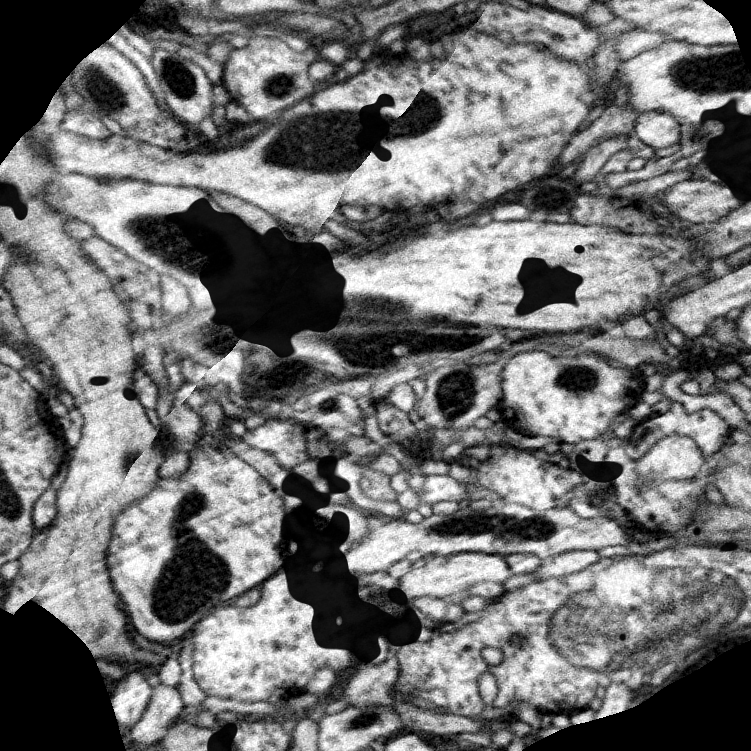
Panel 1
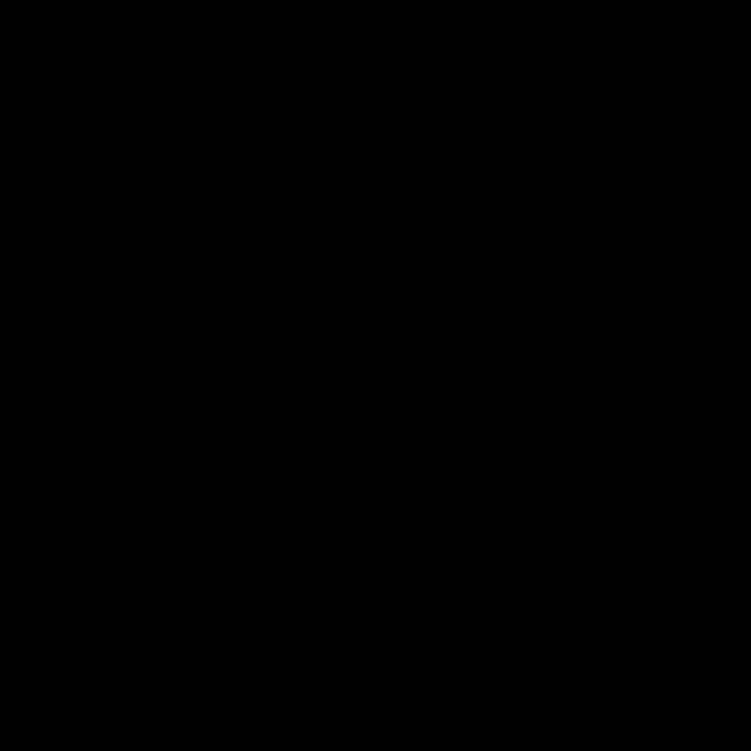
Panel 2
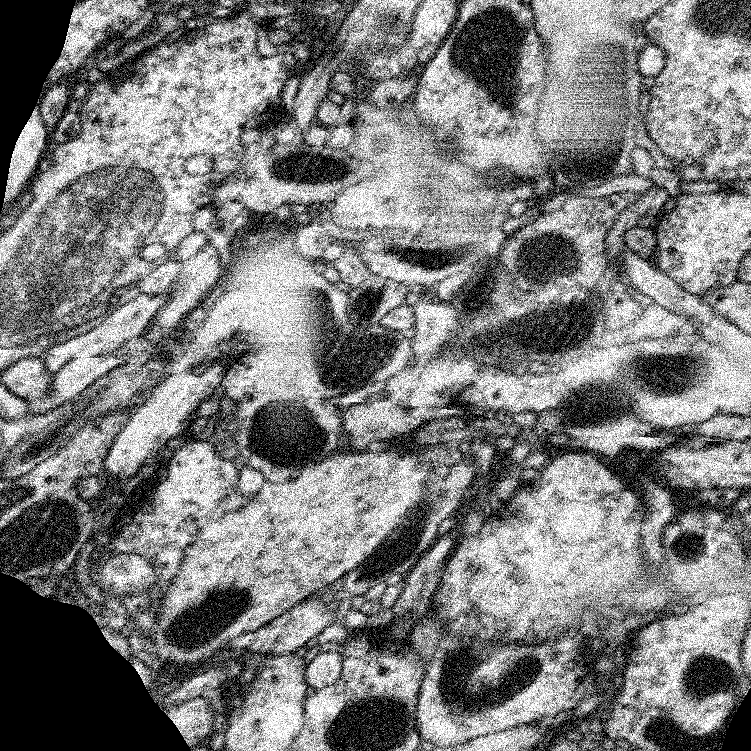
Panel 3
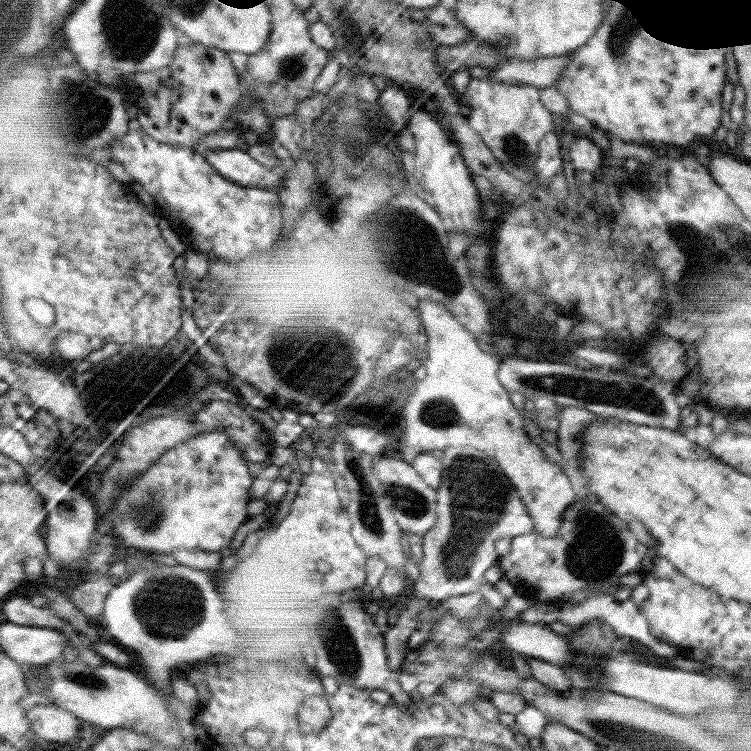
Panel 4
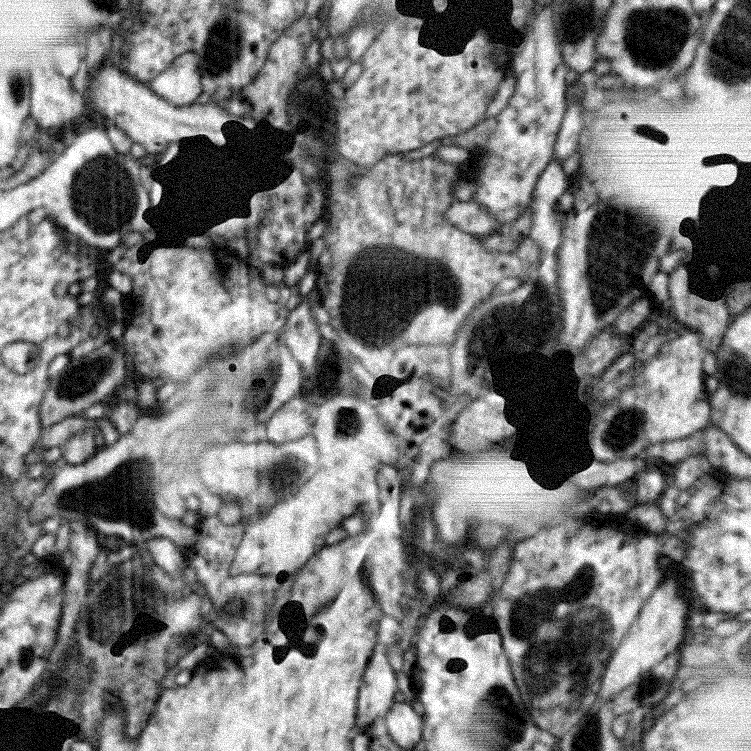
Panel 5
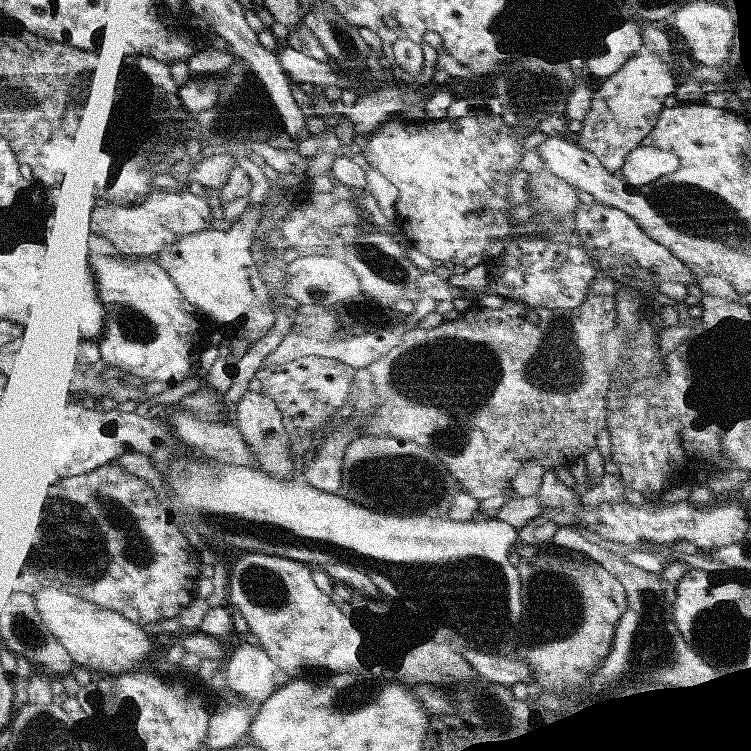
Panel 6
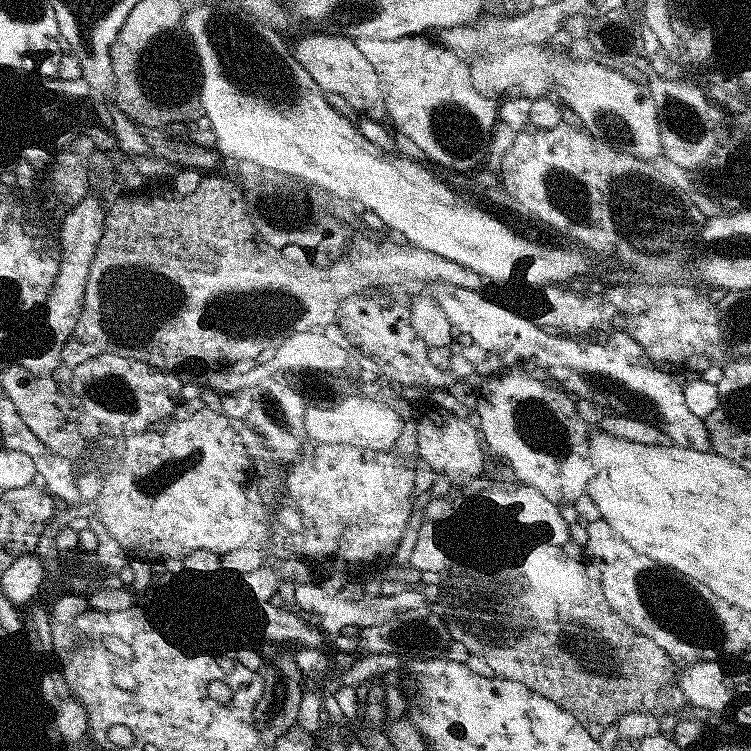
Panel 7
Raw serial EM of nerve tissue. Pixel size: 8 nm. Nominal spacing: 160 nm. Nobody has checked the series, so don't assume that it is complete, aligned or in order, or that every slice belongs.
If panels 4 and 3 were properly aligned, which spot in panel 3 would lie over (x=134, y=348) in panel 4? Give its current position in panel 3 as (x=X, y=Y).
(x=637, y=106)

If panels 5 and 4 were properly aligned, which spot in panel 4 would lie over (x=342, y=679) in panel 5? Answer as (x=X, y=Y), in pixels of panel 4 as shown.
(x=717, y=485)

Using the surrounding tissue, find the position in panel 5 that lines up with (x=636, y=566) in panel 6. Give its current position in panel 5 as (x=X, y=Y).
(x=580, y=107)

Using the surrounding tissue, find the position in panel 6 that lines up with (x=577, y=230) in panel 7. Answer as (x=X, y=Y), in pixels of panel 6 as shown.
(x=133, y=514)

